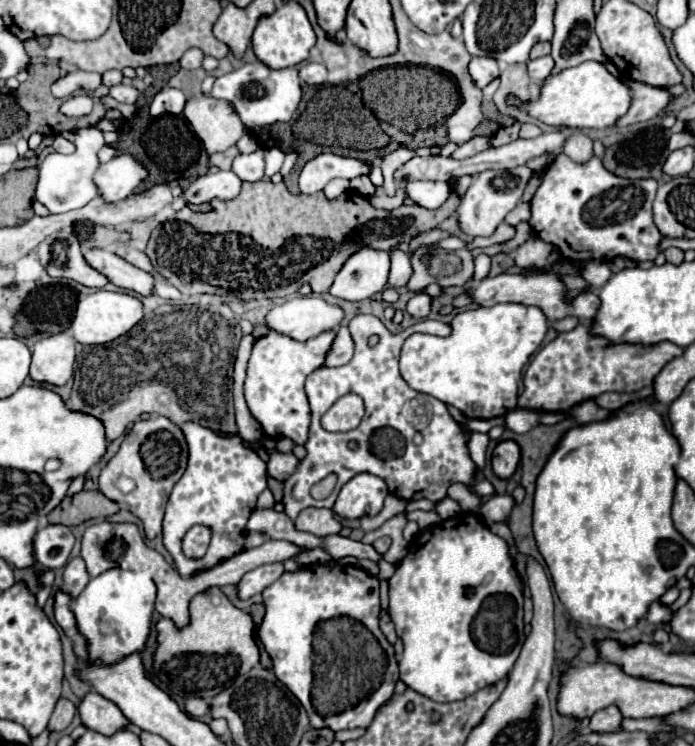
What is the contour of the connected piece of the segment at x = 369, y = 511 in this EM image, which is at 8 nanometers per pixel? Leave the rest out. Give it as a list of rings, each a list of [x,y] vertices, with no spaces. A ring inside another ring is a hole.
[[[358,473],[342,489],[334,505],[334,513],[348,519],[362,515],[376,515],[382,509],[384,497],[388,495],[386,483],[372,473]]]

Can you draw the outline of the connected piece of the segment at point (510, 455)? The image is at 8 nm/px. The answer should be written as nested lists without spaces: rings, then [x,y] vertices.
[[[500,441],[494,449],[494,455],[492,455],[492,467],[494,467],[494,473],[500,477],[500,479],[510,479],[516,471],[520,463],[520,447],[516,441]]]

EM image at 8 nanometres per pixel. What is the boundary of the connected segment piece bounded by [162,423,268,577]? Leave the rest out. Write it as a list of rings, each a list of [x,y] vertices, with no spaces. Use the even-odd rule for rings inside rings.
[[[186,423],[184,435],[190,451],[188,467],[168,499],[162,535],[164,547],[170,551],[178,573],[182,577],[192,577],[194,573],[208,571],[220,561],[244,551],[244,539],[248,535],[246,523],[256,509],[258,495],[268,487],[268,483],[266,463],[256,455],[256,451],[246,449],[238,435],[224,439],[196,423]],[[192,525],[208,525],[212,529],[210,549],[198,561],[188,561],[182,553],[182,539]]]

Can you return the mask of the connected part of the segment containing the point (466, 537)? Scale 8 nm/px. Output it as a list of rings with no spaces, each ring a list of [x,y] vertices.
[[[462,511],[462,515],[446,519],[430,531],[420,531],[408,545],[408,555],[398,563],[388,585],[388,613],[396,635],[404,643],[404,653],[398,663],[400,679],[410,689],[432,701],[450,703],[466,699],[510,673],[526,639],[522,621],[522,581],[508,555],[506,541],[494,535],[476,515]]]

